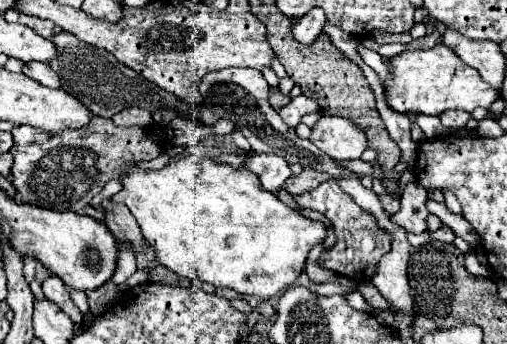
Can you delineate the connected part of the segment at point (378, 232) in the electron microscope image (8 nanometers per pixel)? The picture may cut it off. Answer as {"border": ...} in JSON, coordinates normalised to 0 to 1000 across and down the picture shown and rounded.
{"border":[[[661,526],[633,532],[633,544],[621,544],[617,555],[606,555],[598,567],[586,567],[582,584],[598,602],[609,602],[617,613],[637,619],[665,683],[665,712],[633,741],[629,770],[641,782],[653,782],[661,794],[677,794],[680,805],[704,817],[704,823],[728,823],[732,799],[740,799],[740,776],[748,753],[771,730],[771,683],[763,683],[748,654],[740,625],[712,608]]]}

